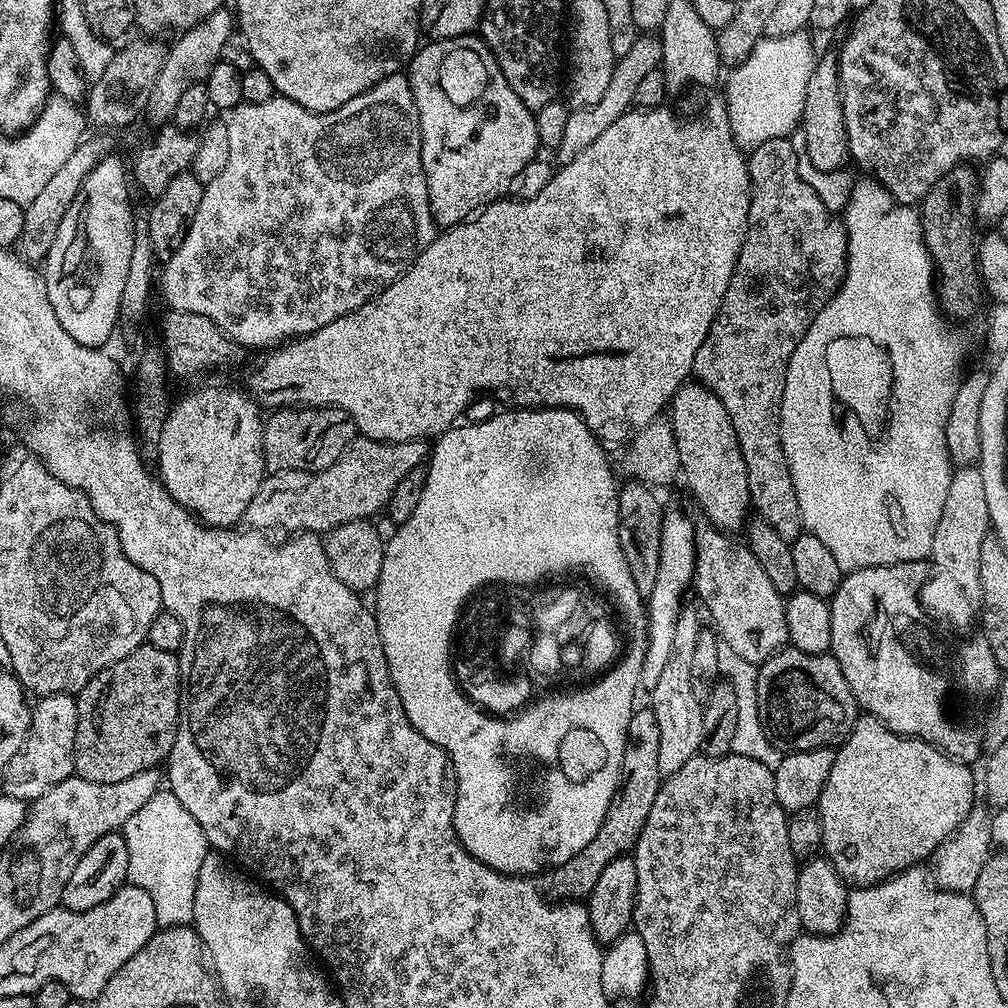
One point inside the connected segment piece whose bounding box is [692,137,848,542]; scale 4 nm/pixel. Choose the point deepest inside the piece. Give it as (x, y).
(793, 260)

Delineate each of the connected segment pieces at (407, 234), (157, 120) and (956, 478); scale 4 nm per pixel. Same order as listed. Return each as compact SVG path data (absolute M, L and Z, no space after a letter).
M397 74L382 78L382 82L378 82L370 90L366 90L362 94L358 94L358 98L350 98L350 102L346 102L342 106L338 106L338 110L333 112L311 112L302 106L298 106L298 102L294 102L285 96L276 95L274 98L268 99L266 102L254 102L253 104L245 104L241 102L239 106L231 109L227 113L226 123L230 130L230 154L226 161L226 166L222 172L210 183L205 184L204 193L202 194L202 202L198 202L198 211L194 213L194 222L190 222L186 238L182 238L182 246L178 246L178 250L172 253L171 258L163 265L164 268L164 296L169 300L171 307L178 312L189 312L190 314L202 314L206 318L210 318L210 322L214 322L214 326L218 326L226 335L229 336L237 346L244 344L248 348L260 348L259 350L268 350L273 346L279 346L289 340L297 339L301 336L308 336L311 332L322 330L322 326L330 326L330 322L334 322L334 318L342 318L346 314L350 314L354 310L358 310L358 306L362 306L368 300L380 295L380 291L386 286L390 286L402 273L415 262L422 254L422 250L426 250L426 246L430 246L430 242L435 240L438 235L438 229L434 218L430 214L430 200L428 198L428 187L426 186L426 178L422 170L422 150L420 149L420 123L418 122L418 114L416 113L416 103L414 102L414 94L408 85L407 75Z
M227 7L219 8L214 14L202 18L193 28L186 28L175 37L176 40L171 45L167 45L162 62L162 70L158 70L158 78L154 78L154 86L148 92L148 106L146 116L153 120L153 125L160 126L165 123L174 114L174 106L178 106L178 98L182 98L182 93L190 90L190 86L203 84L204 79L214 70L216 64L221 63L220 55L222 46L226 46L226 38L234 31L234 16Z
M960 466L953 471L950 490L946 490L946 506L942 506L942 518L938 518L938 530L934 530L934 546L930 560L940 560L948 572L956 572L956 580L964 580L968 592L976 592L976 579L980 577L980 551L982 542L990 536L990 510L986 510L986 493L982 487L979 467Z

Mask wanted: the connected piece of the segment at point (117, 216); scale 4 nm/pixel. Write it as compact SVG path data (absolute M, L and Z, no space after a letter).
M107 156L94 166L94 170L90 170L90 174L86 174L86 182L82 182L78 198L70 202L70 210L66 210L66 215L62 217L62 226L58 226L50 254L42 261L46 294L50 298L50 306L54 306L54 315L58 317L58 322L62 322L62 330L66 330L74 342L87 348L103 349L112 331L115 328L117 331L122 290L126 274L130 271L130 254L134 250L134 213L128 205L130 182L126 177L125 163L123 166L118 156Z

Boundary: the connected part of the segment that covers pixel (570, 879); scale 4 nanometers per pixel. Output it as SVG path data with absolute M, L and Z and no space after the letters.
M637 707L630 718L626 746L622 754L620 767L620 784L616 787L614 798L606 810L606 818L602 826L598 826L598 834L574 858L562 862L551 869L551 895L560 902L584 902L598 883L602 870L610 866L614 858L631 853L642 834L642 826L646 822L646 814L650 814L650 806L654 806L654 798L658 798L658 790L662 777L658 770L658 718L654 718L651 707Z

